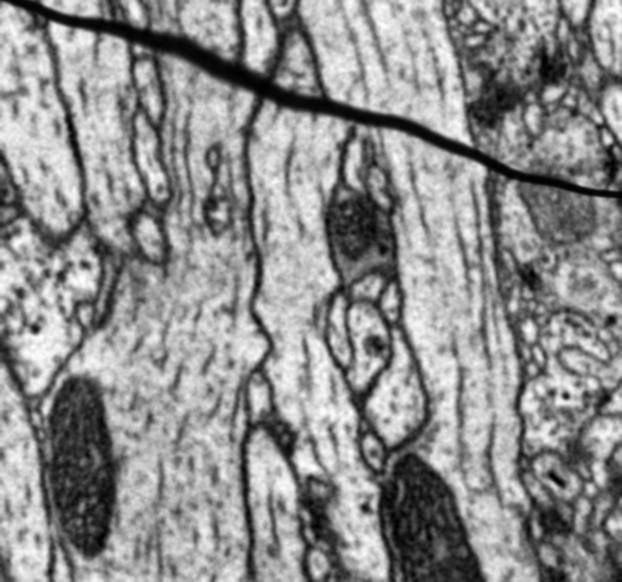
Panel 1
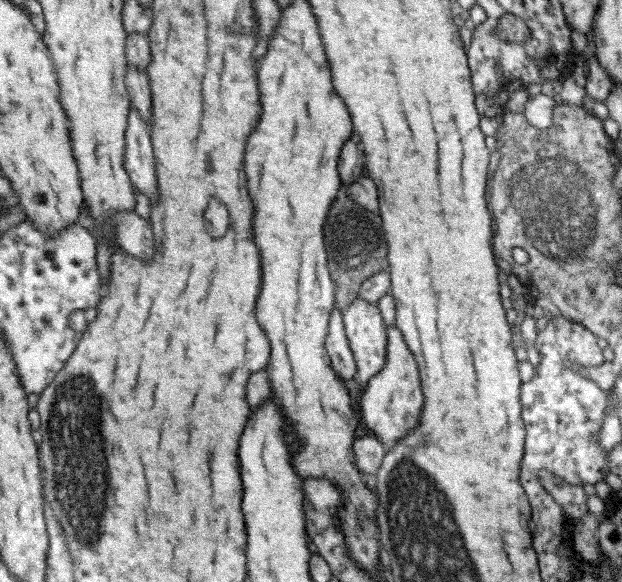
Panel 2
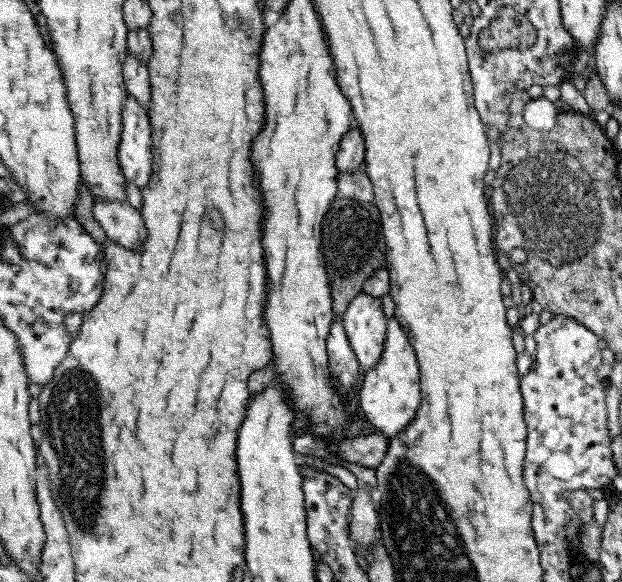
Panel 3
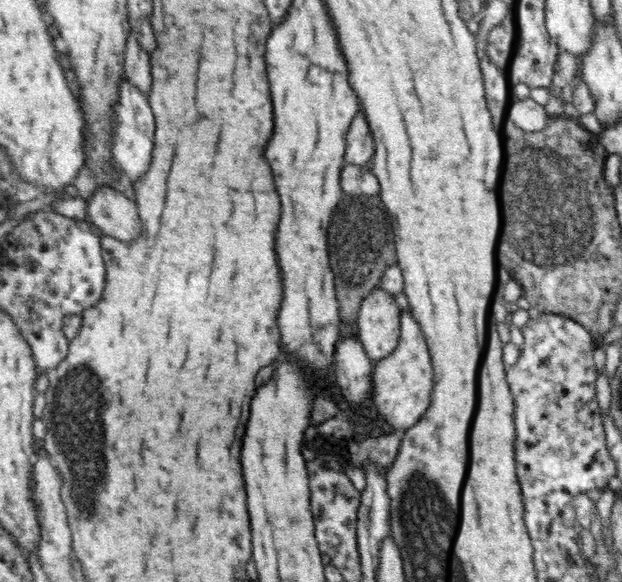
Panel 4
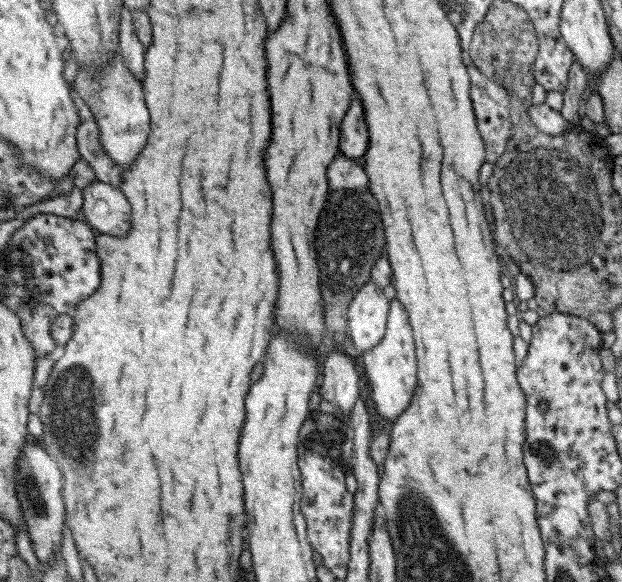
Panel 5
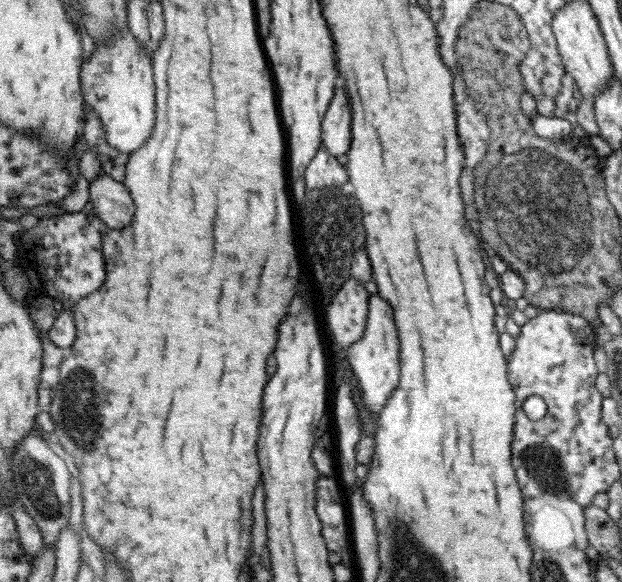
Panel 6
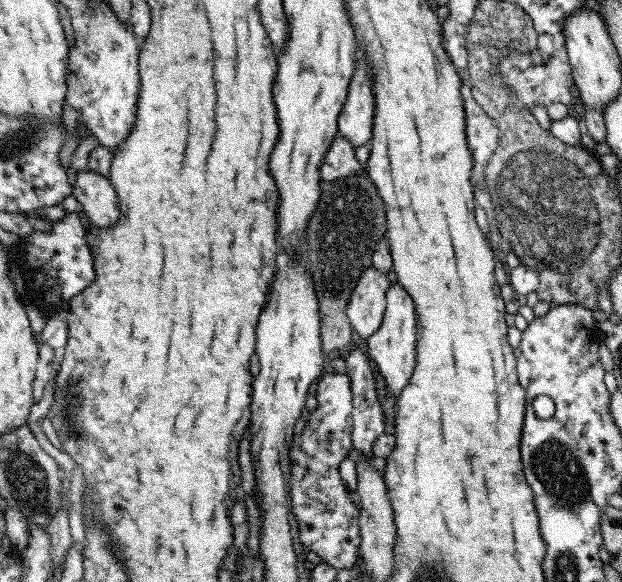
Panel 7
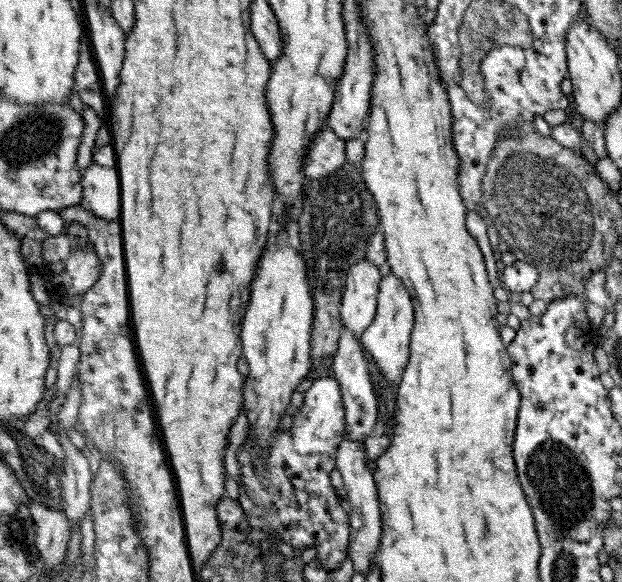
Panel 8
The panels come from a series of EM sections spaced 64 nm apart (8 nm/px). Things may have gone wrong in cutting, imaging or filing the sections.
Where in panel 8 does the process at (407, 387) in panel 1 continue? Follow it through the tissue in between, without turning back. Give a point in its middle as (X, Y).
(389, 341)

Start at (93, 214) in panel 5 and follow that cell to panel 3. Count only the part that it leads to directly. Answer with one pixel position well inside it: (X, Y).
(122, 222)

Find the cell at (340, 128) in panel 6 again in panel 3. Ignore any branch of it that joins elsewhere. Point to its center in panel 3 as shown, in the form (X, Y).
(353, 153)

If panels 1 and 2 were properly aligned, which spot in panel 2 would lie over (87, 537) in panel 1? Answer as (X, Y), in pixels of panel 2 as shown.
(86, 541)

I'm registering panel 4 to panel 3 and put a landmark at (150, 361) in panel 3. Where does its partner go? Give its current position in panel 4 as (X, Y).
(155, 362)

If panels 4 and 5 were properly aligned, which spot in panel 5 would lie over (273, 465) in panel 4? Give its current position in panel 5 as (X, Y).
(267, 464)

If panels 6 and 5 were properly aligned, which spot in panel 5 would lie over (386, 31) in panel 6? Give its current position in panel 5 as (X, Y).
(402, 29)

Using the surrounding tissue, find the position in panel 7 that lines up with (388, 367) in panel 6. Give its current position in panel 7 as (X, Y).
(404, 365)

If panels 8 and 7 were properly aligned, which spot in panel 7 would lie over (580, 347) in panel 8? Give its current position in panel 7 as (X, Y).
(584, 346)

